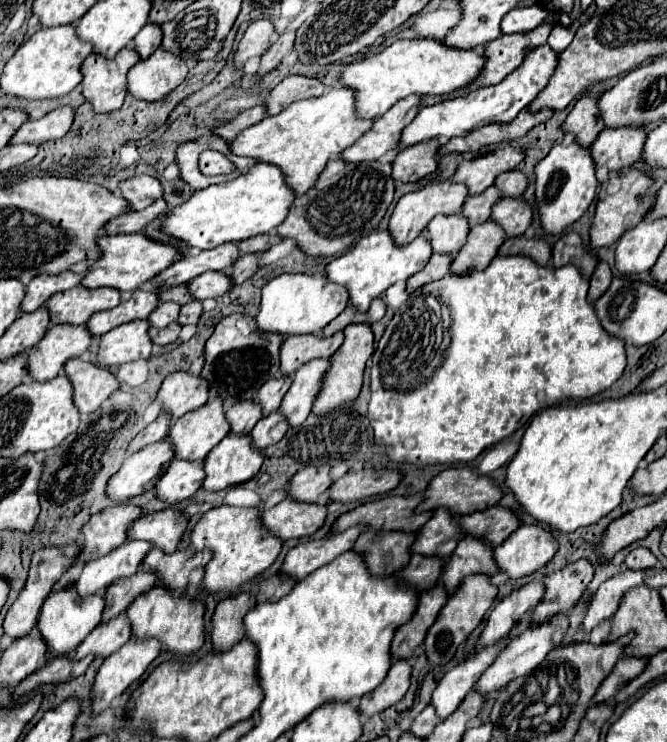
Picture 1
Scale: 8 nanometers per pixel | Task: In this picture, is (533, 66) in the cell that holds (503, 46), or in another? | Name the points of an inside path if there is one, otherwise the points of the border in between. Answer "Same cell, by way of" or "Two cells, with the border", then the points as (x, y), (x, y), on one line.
Two cells, with the border (445, 101), (463, 97), (483, 86), (501, 83), (512, 71), (518, 69), (522, 61), (527, 58), (529, 50), (547, 43)

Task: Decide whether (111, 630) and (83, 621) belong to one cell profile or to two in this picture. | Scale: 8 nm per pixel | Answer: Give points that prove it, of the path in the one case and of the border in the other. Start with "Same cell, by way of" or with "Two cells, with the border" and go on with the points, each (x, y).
Two cells, with the border (73, 652), (78, 648), (78, 645), (80, 645), (80, 643), (82, 643), (82, 641), (86, 639), (86, 637), (102, 622)

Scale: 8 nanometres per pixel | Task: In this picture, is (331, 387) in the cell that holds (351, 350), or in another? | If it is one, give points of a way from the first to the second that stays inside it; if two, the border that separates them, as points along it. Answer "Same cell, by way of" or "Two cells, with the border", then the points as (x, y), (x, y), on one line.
Same cell, by way of (342, 368)

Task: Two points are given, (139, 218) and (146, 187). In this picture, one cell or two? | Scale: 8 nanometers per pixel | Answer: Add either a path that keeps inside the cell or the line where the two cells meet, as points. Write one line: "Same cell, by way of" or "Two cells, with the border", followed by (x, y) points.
Two cells, with the border (129, 211), (141, 211), (142, 209), (149, 207), (152, 203), (155, 203), (156, 199), (163, 198)

